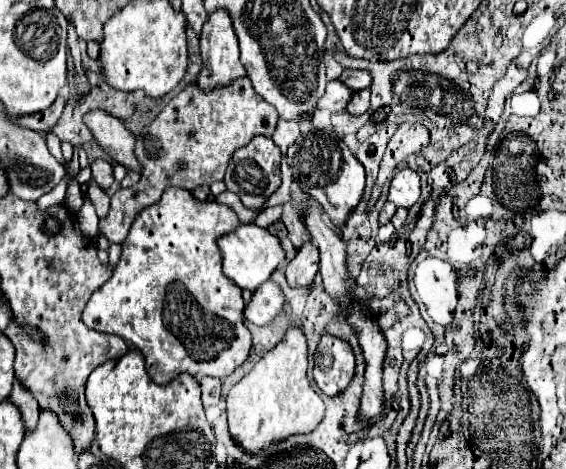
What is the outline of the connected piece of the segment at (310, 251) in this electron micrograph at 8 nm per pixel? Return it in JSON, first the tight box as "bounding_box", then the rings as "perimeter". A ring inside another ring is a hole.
{"bounding_box":[285,241,319,287],"perimeter":[[[313,241],[303,243],[295,259],[285,267],[285,277],[289,287],[307,287],[313,283],[319,271],[319,251]]]}

